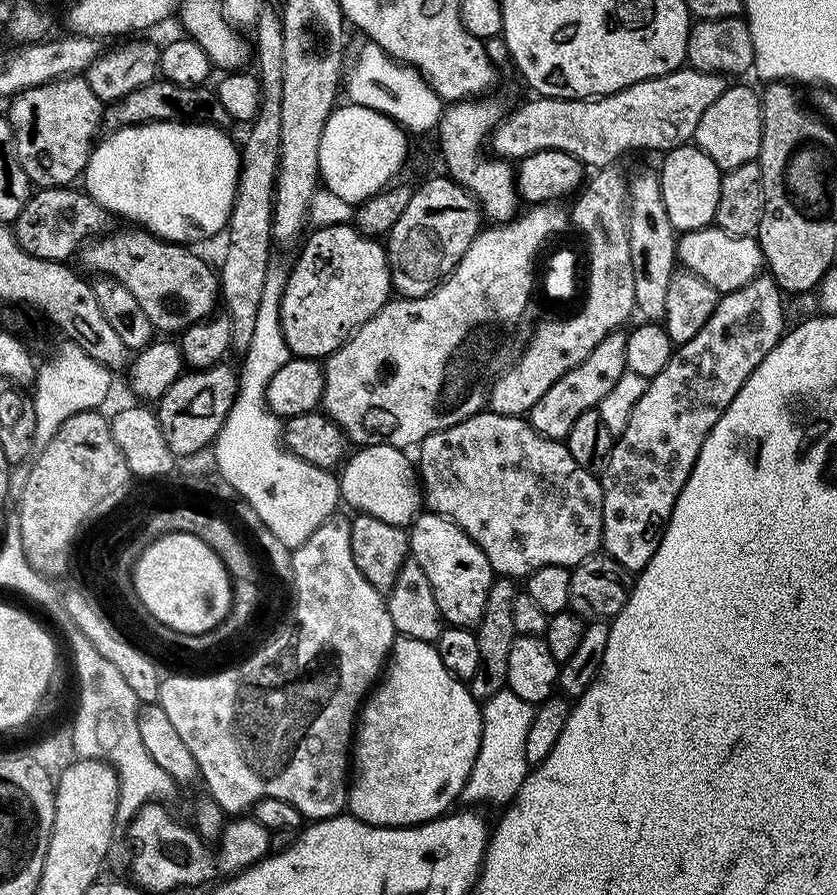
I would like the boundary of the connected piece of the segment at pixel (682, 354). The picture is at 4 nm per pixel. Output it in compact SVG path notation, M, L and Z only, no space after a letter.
M770 274L754 277L746 286L733 292L723 293L716 301L714 314L690 338L690 342L679 345L673 351L670 362L666 362L657 376L649 379L646 394L634 402L634 410L630 410L630 422L626 422L626 430L615 437L608 459L599 473L602 486L602 548L614 562L622 565L630 574L638 574L654 558L654 550L664 537L664 529L676 505L676 499L682 494L686 482L700 456L702 442L714 430L718 418L726 414L726 406L734 402L738 390L758 370L758 362L774 350L781 336L786 331L784 325L785 297Z

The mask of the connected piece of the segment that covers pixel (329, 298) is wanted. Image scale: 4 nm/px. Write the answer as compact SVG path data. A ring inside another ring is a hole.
M339 224L325 228L312 228L307 233L308 241L284 282L280 303L280 321L286 346L293 357L302 360L323 361L348 340L370 318L388 303L393 291L392 275L388 269L388 253L379 239L363 236L352 224Z

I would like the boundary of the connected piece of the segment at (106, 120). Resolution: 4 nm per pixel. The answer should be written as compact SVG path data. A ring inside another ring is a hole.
M157 78L126 94L120 100L111 101L102 112L102 128L105 133L111 134L131 128L136 124L171 123L179 120L196 119L200 122L214 124L218 128L231 129L235 125L232 115L227 113L215 91L207 85L198 87L178 86L163 78Z

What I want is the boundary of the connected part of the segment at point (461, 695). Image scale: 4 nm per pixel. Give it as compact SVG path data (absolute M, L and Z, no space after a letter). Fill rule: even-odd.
M397 639L383 669L382 679L358 713L354 751L350 756L347 811L377 828L406 828L445 815L457 803L479 752L481 709L469 692L469 685L454 679L450 670L442 666L442 658L438 658L429 641Z

